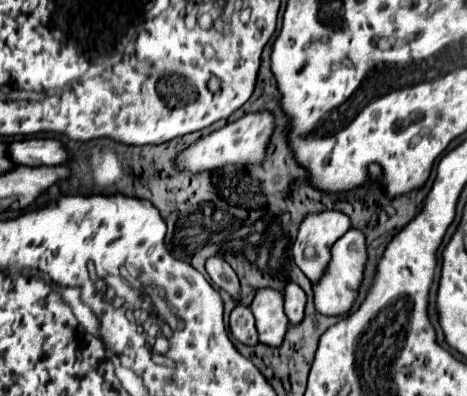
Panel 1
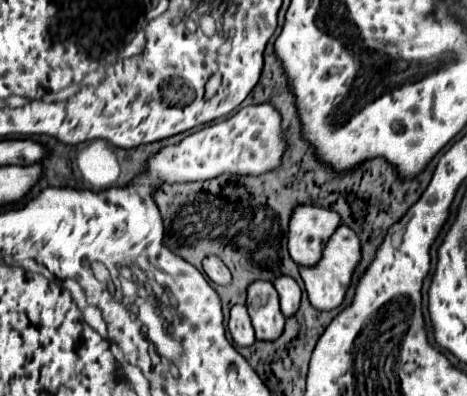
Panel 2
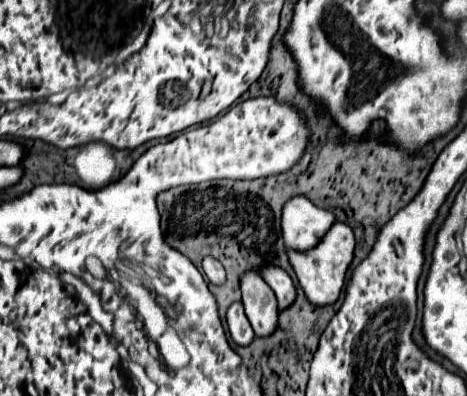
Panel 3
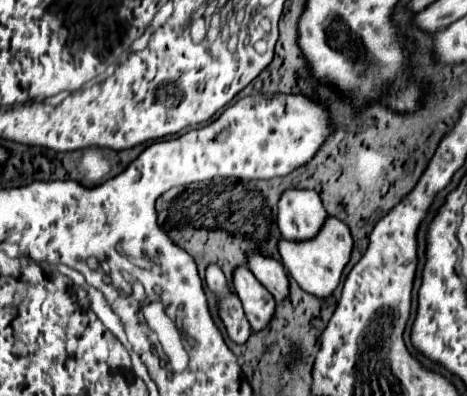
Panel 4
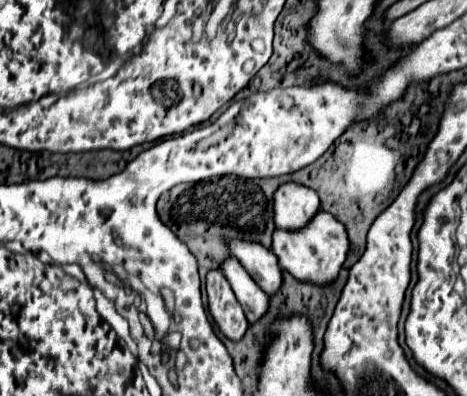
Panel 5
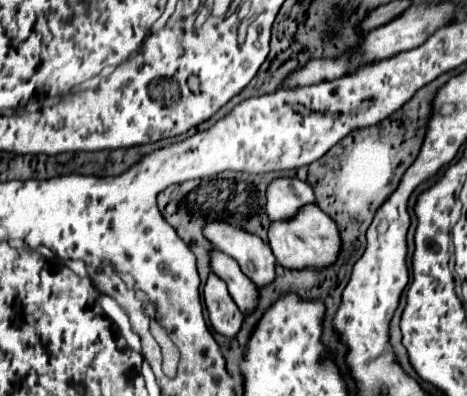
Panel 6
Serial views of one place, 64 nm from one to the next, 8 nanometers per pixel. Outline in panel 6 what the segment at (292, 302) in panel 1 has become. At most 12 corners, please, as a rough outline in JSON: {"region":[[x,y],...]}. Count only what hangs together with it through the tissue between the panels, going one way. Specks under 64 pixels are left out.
{"region":[[226,222],[204,234],[236,258],[258,288],[274,282],[276,258],[262,238]]}

